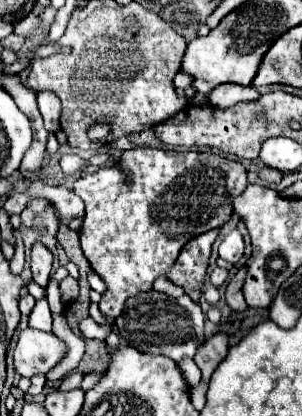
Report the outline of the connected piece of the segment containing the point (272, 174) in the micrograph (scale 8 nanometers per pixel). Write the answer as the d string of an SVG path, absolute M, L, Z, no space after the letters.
M262 167L258 175L260 175L260 179L262 179L264 183L280 183L282 177L284 177L282 171L278 171L278 169L270 169L270 167Z

